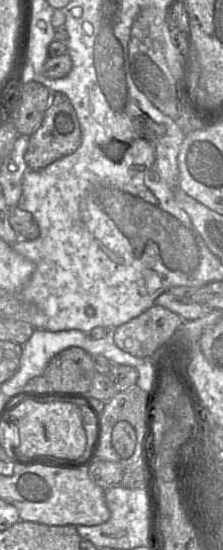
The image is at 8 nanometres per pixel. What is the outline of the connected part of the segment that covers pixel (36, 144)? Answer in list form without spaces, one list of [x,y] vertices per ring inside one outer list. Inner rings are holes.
[[[61,92],[53,93],[51,104],[39,128],[29,137],[24,159],[28,169],[40,170],[54,161],[75,152],[82,142],[76,111],[70,99]]]

